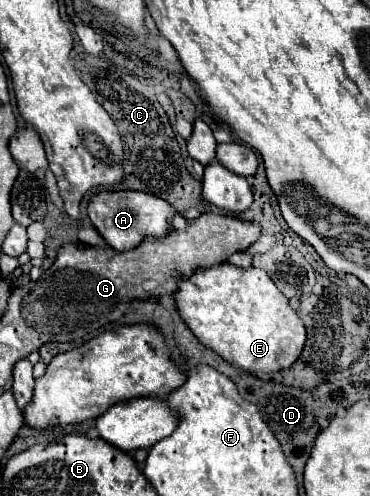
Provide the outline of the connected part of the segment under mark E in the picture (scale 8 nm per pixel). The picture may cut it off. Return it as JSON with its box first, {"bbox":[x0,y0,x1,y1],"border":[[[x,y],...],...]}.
{"bbox":[174,262,306,374],"border":[[[228,262],[196,268],[192,276],[178,280],[174,300],[194,336],[228,364],[248,374],[284,370],[298,360],[304,348],[306,332],[302,320],[262,268],[238,268]]]}

